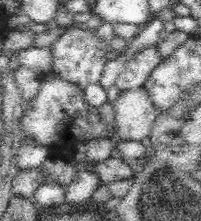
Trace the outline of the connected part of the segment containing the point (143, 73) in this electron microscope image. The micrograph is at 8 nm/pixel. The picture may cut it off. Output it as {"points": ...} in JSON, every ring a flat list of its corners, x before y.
{"points":[[157,46,134,56,116,80,115,86,118,89,118,93,141,88,159,64]]}

